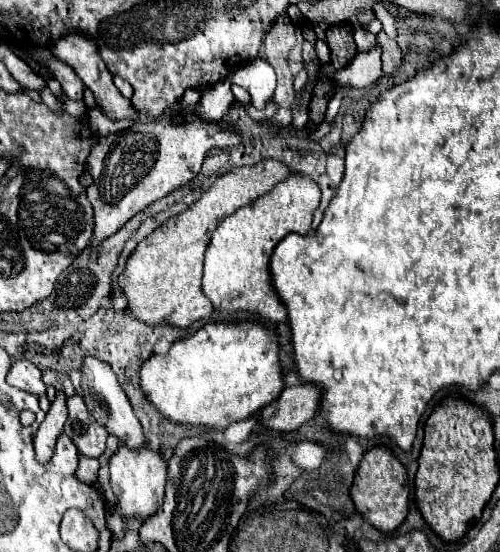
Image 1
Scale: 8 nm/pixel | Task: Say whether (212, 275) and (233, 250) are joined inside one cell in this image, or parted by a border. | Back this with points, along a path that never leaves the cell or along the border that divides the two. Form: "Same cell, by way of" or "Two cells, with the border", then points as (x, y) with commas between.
Same cell, by way of (221, 263)

